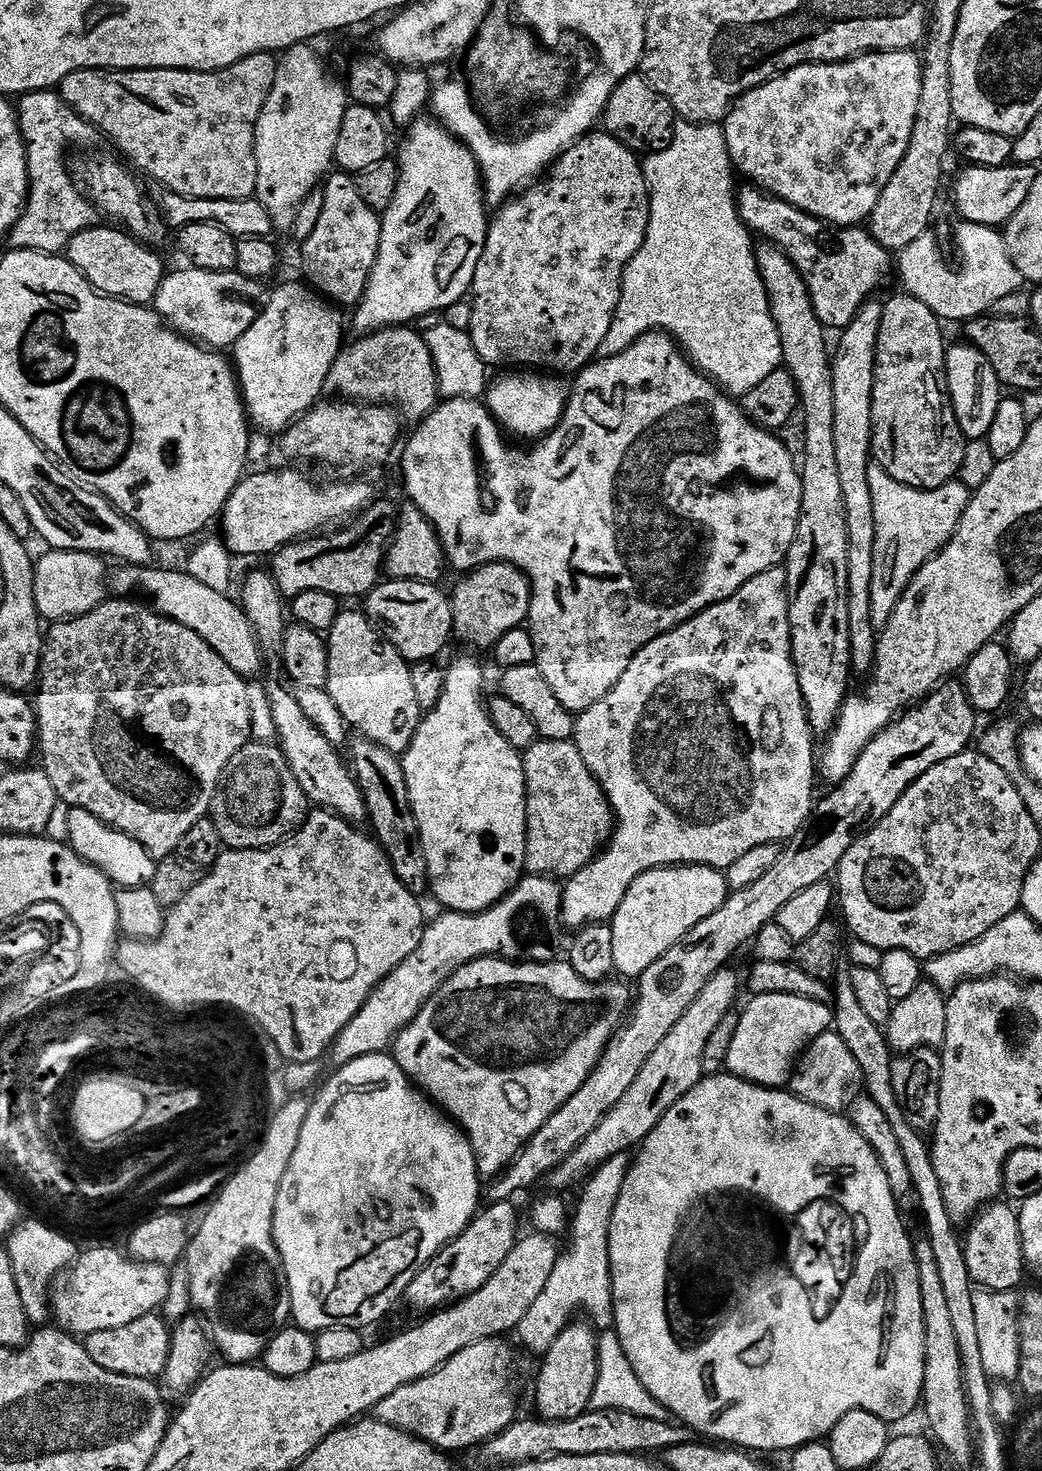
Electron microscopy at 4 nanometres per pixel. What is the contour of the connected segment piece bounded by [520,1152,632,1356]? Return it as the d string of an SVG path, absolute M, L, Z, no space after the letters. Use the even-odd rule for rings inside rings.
M620 1152L614 1158L608 1159L600 1169L595 1171L585 1183L584 1194L570 1222L570 1237L572 1248L570 1260L560 1258L555 1268L548 1273L546 1284L542 1290L535 1293L532 1308L523 1318L520 1333L525 1346L537 1356L543 1356L553 1348L554 1342L561 1336L564 1328L573 1321L574 1312L588 1310L593 1323L600 1328L607 1327L610 1322L603 1313L613 1309L611 1264L604 1253L607 1247L608 1226L613 1214L613 1208L620 1197L626 1174L632 1165L631 1155Z

